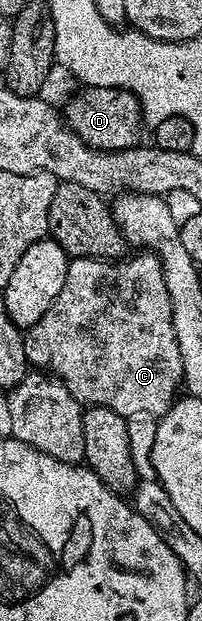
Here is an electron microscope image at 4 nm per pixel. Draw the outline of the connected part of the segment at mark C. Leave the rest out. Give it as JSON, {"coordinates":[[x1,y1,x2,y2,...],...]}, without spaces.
{"coordinates":[[144,250,135,253,132,259,127,258,123,257,118,261,108,261,103,257,72,258,67,265,65,285,61,285,61,293,53,297,53,305,49,305,45,317,41,317,37,325,26,328,23,337,25,357,32,368,46,371,54,375,56,379,60,379,65,389,69,389,69,393,80,405,113,409,113,413,121,413,125,417,158,417,171,408,172,403,180,394,183,381,181,349,177,349,177,333,173,333,173,309,169,301,169,289,165,289,165,273,161,269,161,261,153,252]]}

